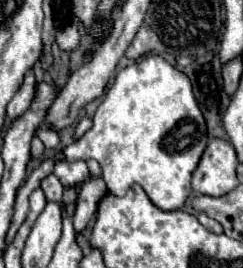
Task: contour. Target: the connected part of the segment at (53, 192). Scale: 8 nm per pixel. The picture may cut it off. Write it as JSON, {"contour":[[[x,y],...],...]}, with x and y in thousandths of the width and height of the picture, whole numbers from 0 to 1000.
{"contour":[[[214,646],[214,653],[198,653],[181,675],[173,675],[173,690],[165,690],[165,705],[189,720],[189,735],[206,743],[206,750],[239,750],[255,772],[263,772],[263,757],[255,757],[255,683],[247,683],[247,668]]]}

